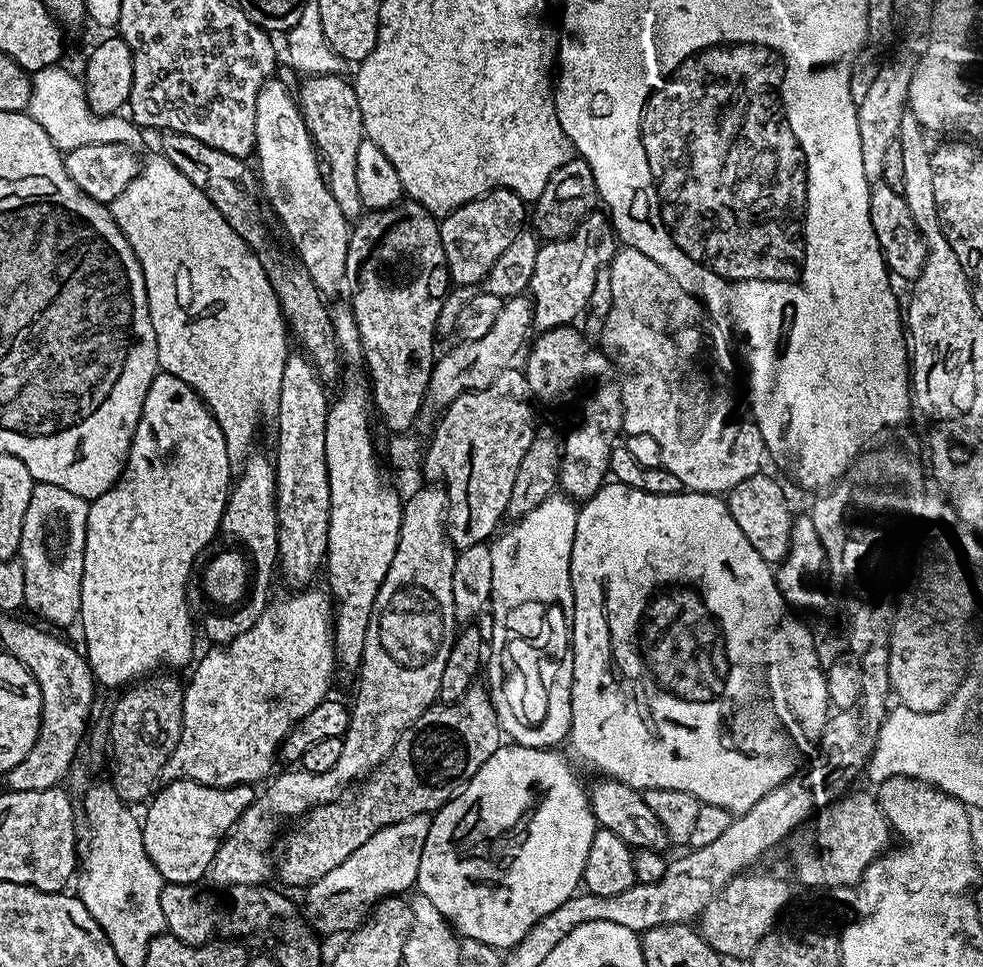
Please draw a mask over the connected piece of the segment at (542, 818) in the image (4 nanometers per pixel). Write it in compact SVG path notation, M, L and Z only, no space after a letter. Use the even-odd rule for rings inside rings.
M501 746L498 750L494 750L494 754L490 754L490 758L486 758L486 762L478 770L478 774L474 774L472 781L464 785L452 799L446 801L434 813L430 834L426 834L426 846L422 846L422 862L418 866L418 878L415 883L419 895L430 898L430 902L434 902L438 914L447 918L461 937L477 940L497 950L507 950L518 942L522 942L522 938L526 938L526 934L530 934L530 926L534 926L534 922L538 922L546 914L550 914L550 910L558 910L558 906L562 906L562 902L577 895L584 878L586 854L590 854L590 842L594 842L594 834L598 827L592 813L589 793L580 785L579 778L572 773L566 757L559 756L559 751L546 748L515 751L511 752L508 746Z

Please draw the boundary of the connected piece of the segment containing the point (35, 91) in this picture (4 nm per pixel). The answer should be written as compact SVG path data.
M64 66L43 68L32 76L32 93L26 111L36 119L38 126L42 126L42 130L46 130L46 134L50 134L54 146L61 153L68 153L75 145L106 143L110 140L109 121L88 107L81 77L71 76Z

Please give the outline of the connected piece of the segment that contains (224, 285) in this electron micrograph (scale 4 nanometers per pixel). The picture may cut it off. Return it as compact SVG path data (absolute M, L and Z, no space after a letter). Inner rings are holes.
M156 154L156 157L149 164L147 161L141 167L138 175L126 185L122 190L122 194L119 194L116 200L111 203L110 211L114 222L118 222L122 234L126 234L126 242L130 242L130 246L142 266L142 274L146 282L148 313L156 335L157 365L163 371L174 374L174 378L182 378L182 382L189 384L202 397L204 405L211 410L212 417L215 418L218 426L224 431L228 456L234 462L243 461L253 451L252 443L256 440L256 427L259 426L264 412L275 413L280 391L282 390L282 370L286 370L286 362L290 355L290 349L288 349L290 334L286 329L284 313L280 311L280 303L276 297L276 292L270 286L258 258L251 248L246 246L246 242L242 242L242 238L238 238L238 234L234 234L230 222L226 222L226 218L222 218L222 214L218 214L214 202L210 202L210 198L206 198L206 194L202 194L202 190L198 190L198 186L194 186L194 182L190 182L190 178L186 178L186 174L182 174L182 170L175 168L169 160L165 160L163 155L160 154Z

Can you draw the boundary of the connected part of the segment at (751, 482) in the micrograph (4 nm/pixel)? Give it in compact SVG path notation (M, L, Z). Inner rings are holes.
M758 471L743 482L738 482L738 486L734 486L726 494L726 499L734 522L738 522L738 530L746 534L746 542L750 542L754 550L758 550L760 557L769 566L778 566L788 553L794 511L788 505L788 496L784 493L783 486L774 477L764 475L763 471Z

